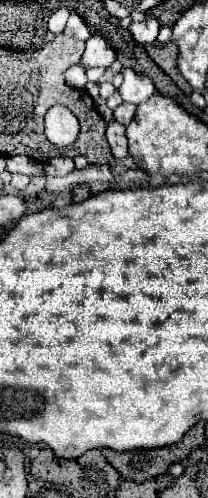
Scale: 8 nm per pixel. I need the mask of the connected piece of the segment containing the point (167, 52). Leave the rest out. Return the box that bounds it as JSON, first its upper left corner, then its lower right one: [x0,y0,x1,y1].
[146,42,192,96]

